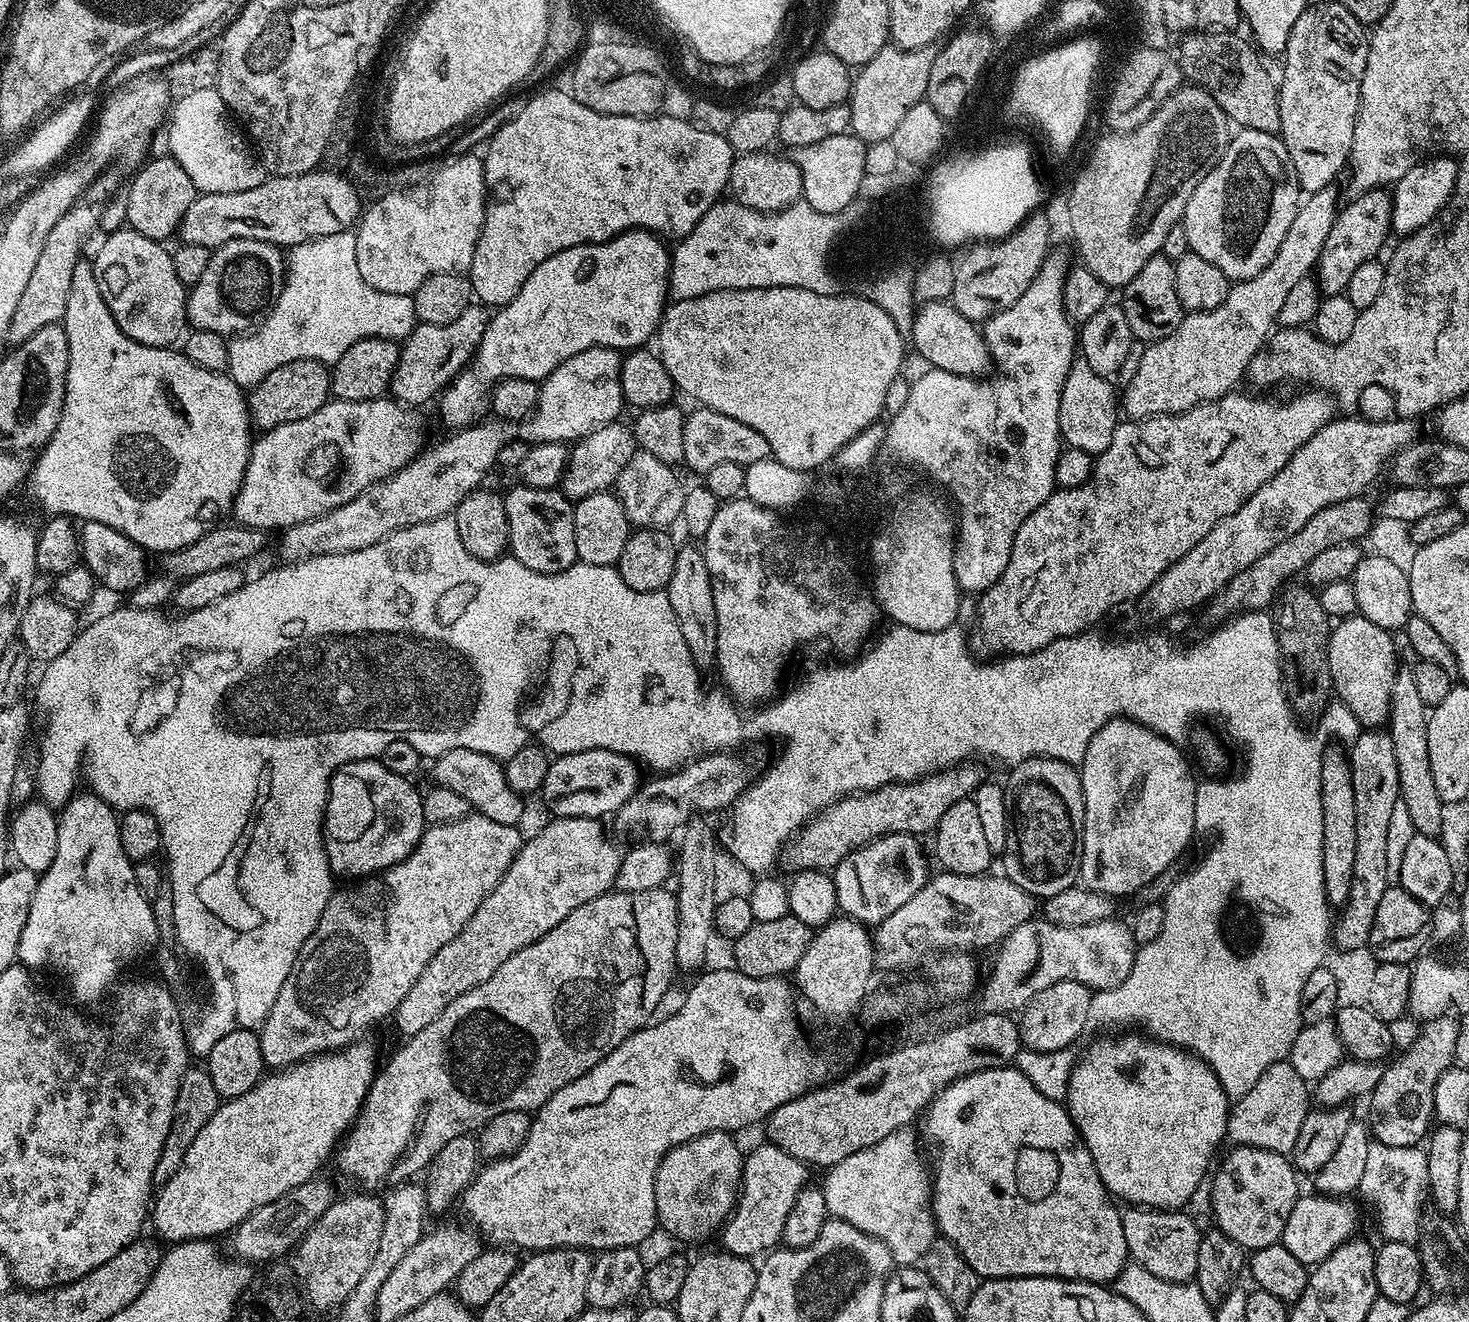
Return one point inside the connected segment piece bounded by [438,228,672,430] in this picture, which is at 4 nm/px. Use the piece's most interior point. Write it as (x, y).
(611, 295)

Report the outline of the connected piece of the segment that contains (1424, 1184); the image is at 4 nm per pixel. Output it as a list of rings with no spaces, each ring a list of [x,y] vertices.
[[[1375,1142],[1370,1146],[1370,1155],[1366,1158],[1366,1174],[1362,1174],[1358,1192],[1372,1203],[1372,1208],[1380,1219],[1380,1232],[1384,1240],[1407,1244],[1419,1241],[1420,1214],[1425,1207],[1428,1191],[1427,1157],[1427,1151],[1420,1146],[1407,1148]]]

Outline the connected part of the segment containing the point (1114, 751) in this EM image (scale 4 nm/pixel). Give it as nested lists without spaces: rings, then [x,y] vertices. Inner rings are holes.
[[[1117,718],[1108,720],[1094,738],[1090,738],[1090,746],[1086,746],[1084,763],[1079,765],[1078,771],[1082,790],[1084,791],[1084,841],[1082,842],[1082,858],[1080,859],[1079,883],[1083,887],[1094,890],[1098,894],[1106,894],[1113,898],[1131,897],[1140,887],[1146,886],[1154,878],[1167,873],[1172,867],[1171,864],[1183,854],[1191,842],[1192,836],[1197,835],[1196,823],[1194,822],[1194,798],[1196,797],[1197,777],[1192,777],[1188,769],[1188,760],[1180,753],[1181,745],[1168,740],[1162,734],[1158,734],[1153,728],[1147,728],[1145,724],[1139,724],[1136,720]]]

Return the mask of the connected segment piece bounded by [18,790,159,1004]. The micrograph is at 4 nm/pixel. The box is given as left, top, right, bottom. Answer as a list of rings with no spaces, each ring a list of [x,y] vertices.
[[[91,790],[82,792],[73,795],[59,813],[58,851],[54,862],[37,879],[34,898],[30,898],[30,914],[26,914],[26,926],[22,926],[22,938],[18,942],[18,960],[29,970],[53,968],[61,972],[74,999],[82,1004],[96,1004],[109,995],[108,987],[121,979],[120,971],[127,964],[157,947],[159,932],[152,901],[136,881],[134,861],[122,850],[117,809]]]

